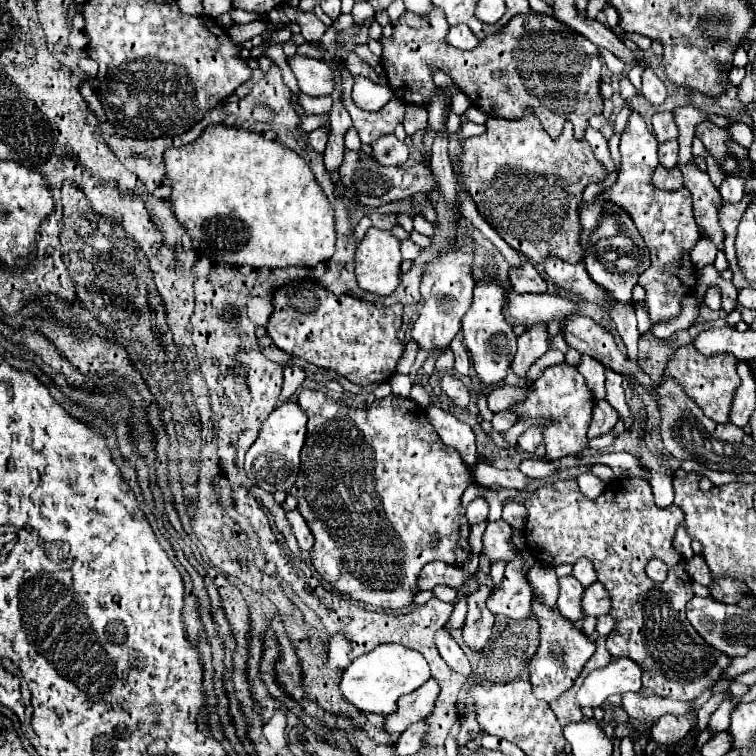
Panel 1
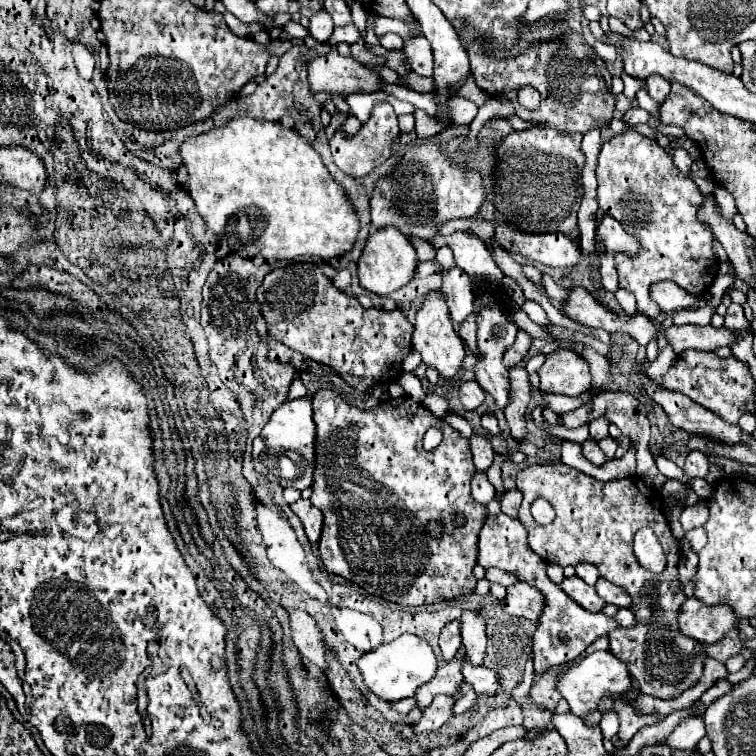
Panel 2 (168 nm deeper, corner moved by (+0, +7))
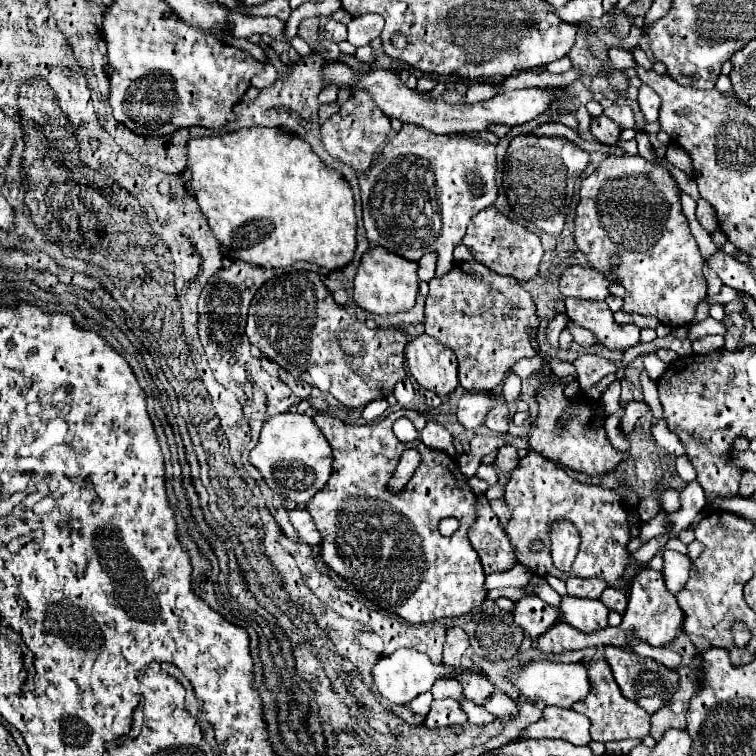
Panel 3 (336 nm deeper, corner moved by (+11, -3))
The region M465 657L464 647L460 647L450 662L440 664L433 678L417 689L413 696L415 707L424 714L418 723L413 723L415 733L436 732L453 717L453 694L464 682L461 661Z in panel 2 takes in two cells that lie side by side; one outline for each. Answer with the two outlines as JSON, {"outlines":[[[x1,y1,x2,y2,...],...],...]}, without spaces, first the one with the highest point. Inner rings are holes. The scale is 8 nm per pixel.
{"outlines":[[[460,647,450,662,440,664,433,678,419,686,416,695,413,696,418,710,426,710,438,695,453,695,459,690,464,682,461,661,465,657,464,647]],[[438,695,432,704,423,710,422,718,418,723,413,723,415,733,430,733,440,730,443,724,447,724,453,717,453,695]]]}

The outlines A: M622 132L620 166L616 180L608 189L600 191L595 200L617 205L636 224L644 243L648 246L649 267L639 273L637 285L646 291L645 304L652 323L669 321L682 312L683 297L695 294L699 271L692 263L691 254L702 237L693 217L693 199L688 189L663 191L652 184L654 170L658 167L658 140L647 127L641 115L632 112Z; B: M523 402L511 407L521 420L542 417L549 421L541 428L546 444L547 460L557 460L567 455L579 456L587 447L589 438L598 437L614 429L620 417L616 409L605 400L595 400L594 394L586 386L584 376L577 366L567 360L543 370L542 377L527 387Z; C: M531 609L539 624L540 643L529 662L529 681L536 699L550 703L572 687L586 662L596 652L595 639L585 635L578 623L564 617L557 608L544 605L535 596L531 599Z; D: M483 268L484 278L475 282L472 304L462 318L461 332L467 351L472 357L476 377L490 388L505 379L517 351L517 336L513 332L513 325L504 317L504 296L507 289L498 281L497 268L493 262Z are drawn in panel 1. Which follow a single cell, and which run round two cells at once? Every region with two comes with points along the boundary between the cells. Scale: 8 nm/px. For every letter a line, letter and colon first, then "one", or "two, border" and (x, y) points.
A: one
B: two, border (595, 400), (591, 408), (591, 418), (588, 421), (586, 432), (588, 438)
C: one
D: one

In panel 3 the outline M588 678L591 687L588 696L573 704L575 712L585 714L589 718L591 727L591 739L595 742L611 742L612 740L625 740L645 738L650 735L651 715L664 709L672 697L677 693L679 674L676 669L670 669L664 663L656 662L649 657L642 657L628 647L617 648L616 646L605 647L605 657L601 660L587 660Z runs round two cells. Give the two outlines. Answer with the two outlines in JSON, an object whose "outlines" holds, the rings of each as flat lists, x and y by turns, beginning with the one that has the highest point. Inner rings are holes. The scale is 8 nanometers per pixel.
{"outlines":[[[605,647,605,657,613,672,614,680,623,696,633,700,649,715,655,714,659,709,664,709,672,697,677,693,679,674,676,669,670,669,664,663,656,662,649,657,642,657,628,647]],[[607,659,587,660,588,678,591,687,588,696,584,700,579,700,573,704,572,709,575,712,585,714,589,718,591,727,591,739,595,742,611,742,612,740,625,740,645,738,650,735,651,715,649,715,638,704,623,696,614,680,613,672]]]}

